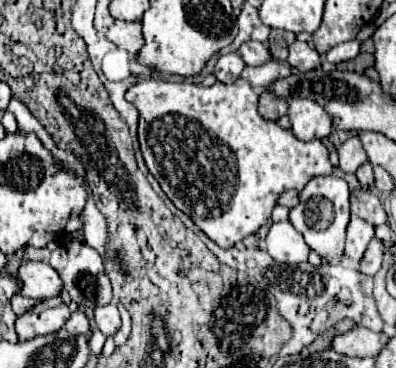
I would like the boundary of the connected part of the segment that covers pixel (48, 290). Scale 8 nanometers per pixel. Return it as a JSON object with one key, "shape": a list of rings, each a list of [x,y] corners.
{"shape":[[[40,261],[22,263],[18,269],[18,277],[22,281],[22,293],[34,299],[58,297],[64,287],[58,271],[52,269],[48,263]]]}

